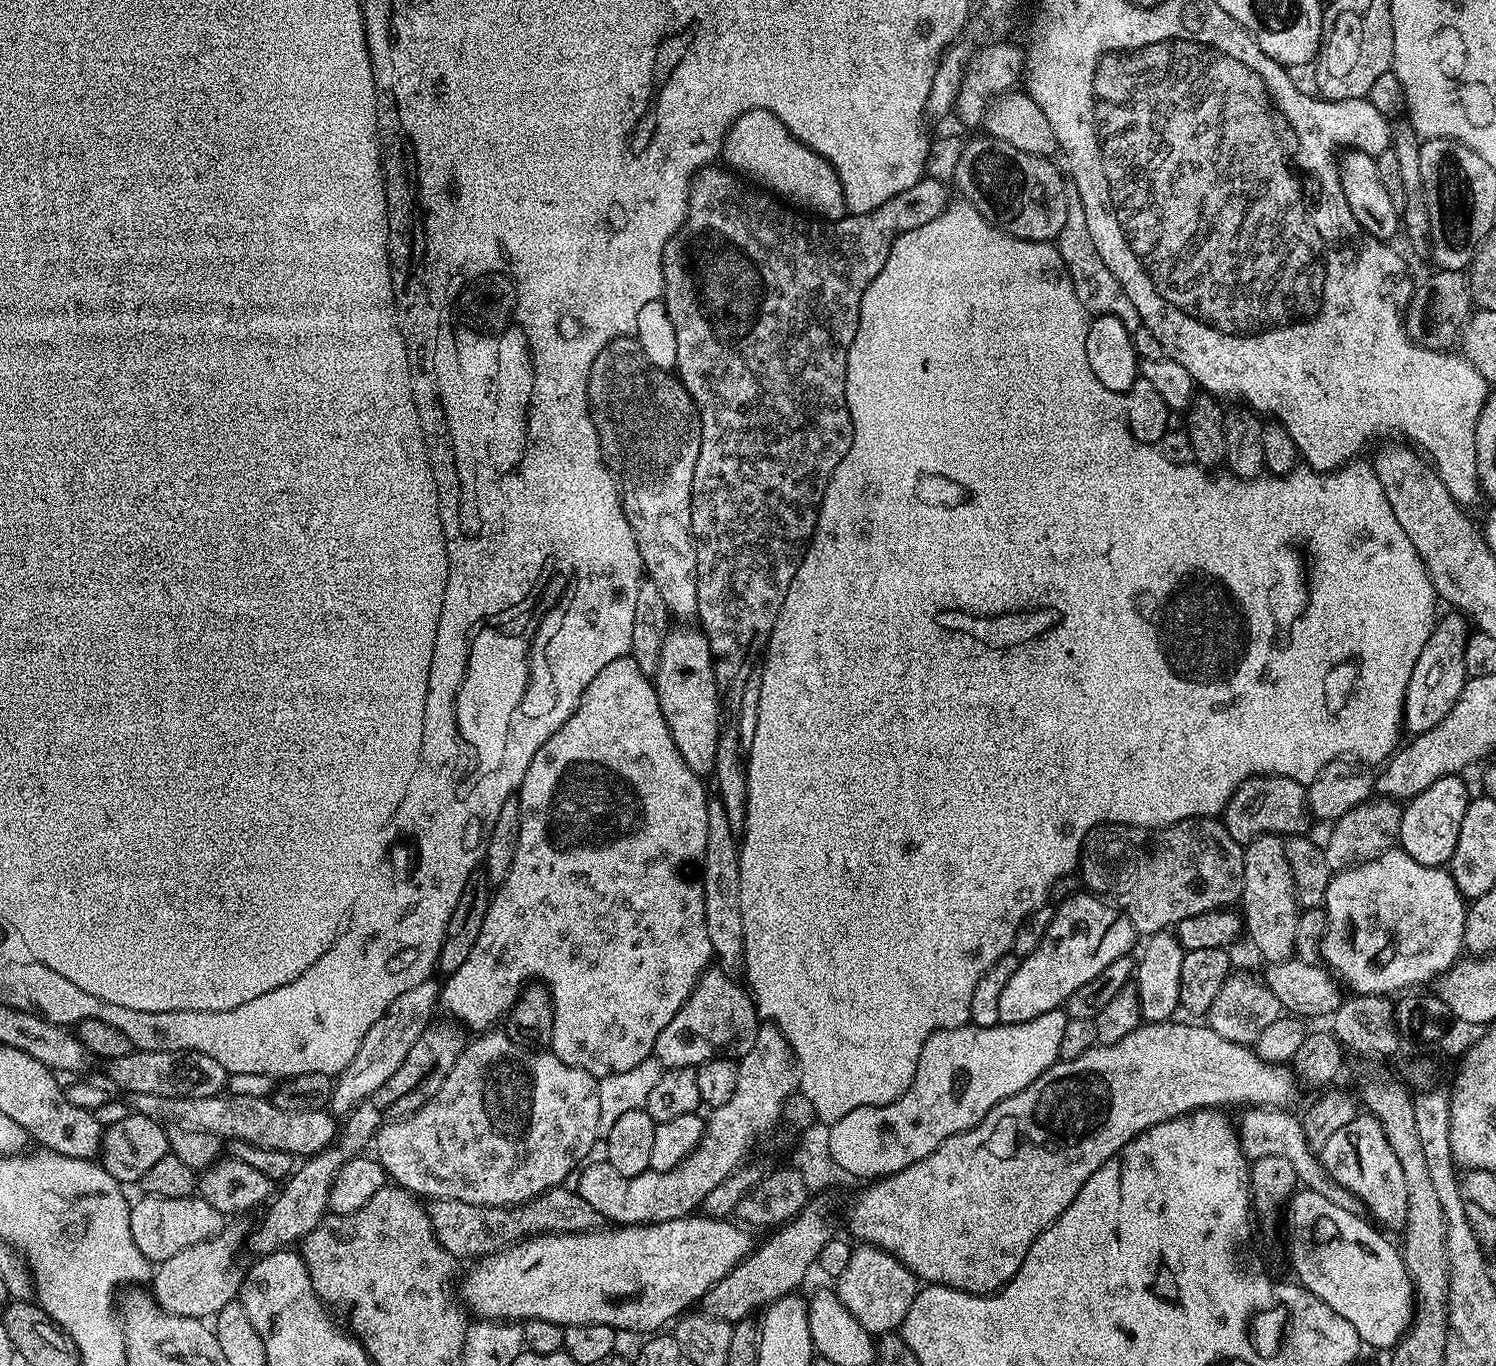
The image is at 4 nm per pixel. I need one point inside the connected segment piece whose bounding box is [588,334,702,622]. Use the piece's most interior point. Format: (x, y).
(649, 426)

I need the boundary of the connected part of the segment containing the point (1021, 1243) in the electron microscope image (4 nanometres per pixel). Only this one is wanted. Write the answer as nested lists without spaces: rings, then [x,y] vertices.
[[[1147,1022],[1141,1023],[1138,1028],[1126,1037],[1116,1042],[1114,1045],[1102,1045],[1097,1043],[1095,1048],[1086,1050],[1086,1054],[1082,1054],[1082,1058],[1074,1058],[1073,1060],[1060,1060],[1055,1064],[1051,1064],[1041,1076],[1034,1082],[1030,1082],[1030,1086],[1026,1086],[1018,1094],[1014,1094],[1010,1098],[1006,1098],[1002,1102],[998,1102],[998,1106],[994,1106],[994,1110],[990,1110],[990,1114],[986,1114],[986,1118],[982,1118],[982,1122],[978,1122],[978,1126],[974,1126],[970,1130],[966,1130],[962,1134],[954,1134],[950,1138],[946,1138],[946,1142],[942,1142],[942,1146],[938,1146],[936,1152],[930,1153],[926,1158],[922,1158],[918,1162],[914,1162],[910,1166],[906,1166],[906,1170],[895,1172],[893,1176],[885,1176],[877,1179],[875,1182],[867,1185],[868,1189],[865,1192],[860,1192],[856,1196],[856,1201],[852,1204],[852,1209],[848,1212],[848,1228],[857,1236],[857,1241],[863,1242],[865,1245],[880,1248],[884,1252],[889,1252],[894,1258],[898,1258],[903,1262],[910,1271],[916,1275],[917,1281],[923,1282],[925,1285],[941,1284],[947,1288],[957,1288],[963,1292],[971,1292],[973,1294],[993,1294],[1000,1291],[1004,1285],[1009,1284],[1014,1278],[1014,1274],[1018,1274],[1018,1270],[1022,1266],[1022,1262],[1026,1258],[1026,1254],[1030,1250],[1030,1246],[1039,1238],[1045,1230],[1050,1227],[1061,1214],[1066,1210],[1066,1206],[1070,1206],[1070,1202],[1074,1202],[1074,1198],[1078,1194],[1078,1190],[1082,1190],[1082,1186],[1090,1178],[1090,1174],[1094,1174],[1094,1170],[1098,1170],[1112,1156],[1120,1155],[1120,1152],[1129,1142],[1134,1140],[1138,1134],[1142,1134],[1150,1126],[1161,1124],[1167,1120],[1173,1120],[1179,1116],[1187,1116],[1190,1112],[1199,1112],[1202,1108],[1214,1108],[1217,1110],[1229,1110],[1228,1108],[1236,1108],[1239,1104],[1244,1104],[1248,1108],[1281,1108],[1283,1110],[1291,1109],[1292,1103],[1296,1100],[1296,1095],[1302,1091],[1301,1085],[1298,1083],[1298,1077],[1292,1071],[1288,1064],[1271,1064],[1266,1062],[1260,1056],[1256,1055],[1251,1047],[1239,1044],[1238,1042],[1230,1042],[1230,1038],[1222,1038],[1214,1031],[1200,1022],[1192,1022],[1196,1024],[1176,1024],[1177,1022],[1165,1022],[1162,1024],[1150,1024]]]

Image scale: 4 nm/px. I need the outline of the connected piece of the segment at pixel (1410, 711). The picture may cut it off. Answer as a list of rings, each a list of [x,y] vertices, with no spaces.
[[[1456,614],[1452,624],[1440,622],[1433,628],[1426,646],[1422,646],[1422,654],[1418,654],[1418,662],[1414,662],[1414,670],[1406,686],[1402,724],[1407,731],[1409,728],[1409,733],[1419,734],[1438,726],[1438,722],[1450,714],[1454,702],[1458,702],[1458,694],[1462,694],[1469,677],[1464,665],[1464,646],[1469,635],[1469,621],[1460,614]]]

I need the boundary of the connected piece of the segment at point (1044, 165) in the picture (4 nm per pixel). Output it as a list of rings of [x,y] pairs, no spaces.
[[[980,134],[977,140],[967,141],[962,154],[954,166],[954,181],[960,187],[965,201],[973,209],[976,208],[985,217],[987,223],[1002,229],[1017,240],[1043,240],[1052,242],[1057,239],[1059,231],[1066,221],[1066,197],[1063,189],[1065,177],[1052,165],[1047,156],[1031,156],[1026,150],[1018,150],[1018,146],[1010,146],[1010,142],[1002,142],[987,134]]]

